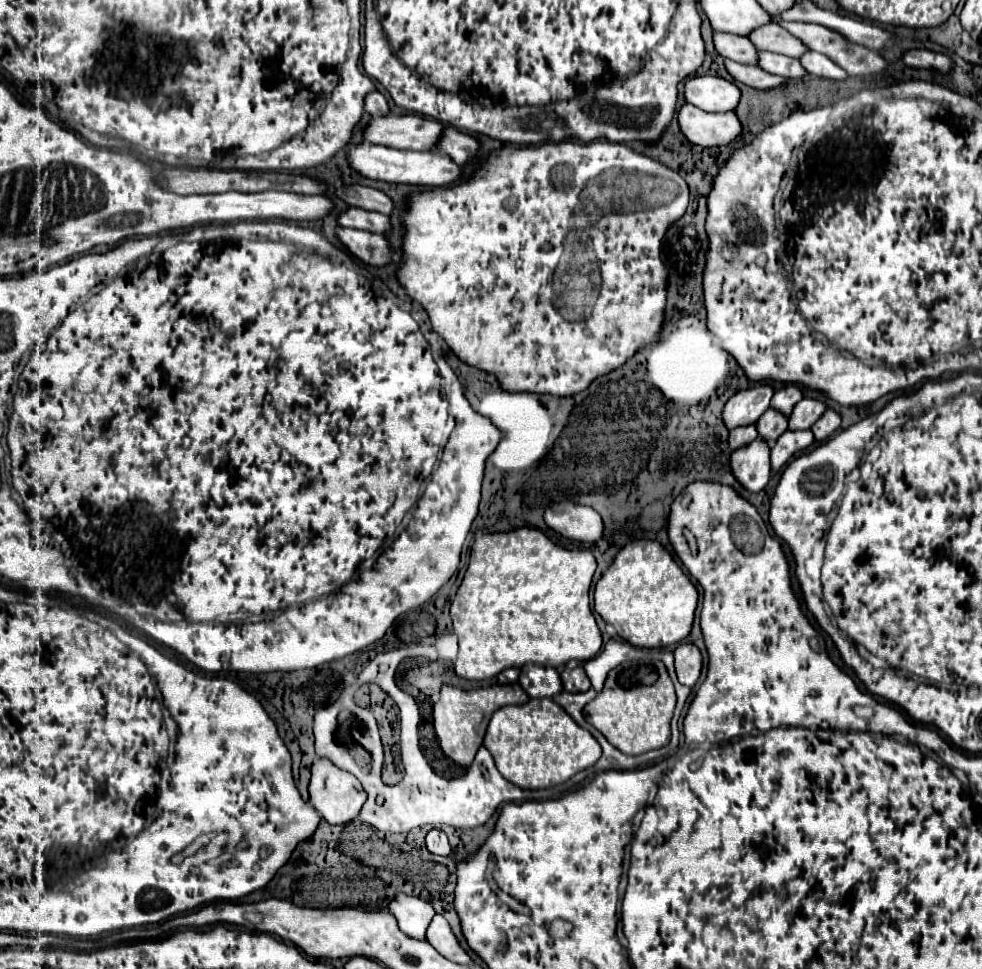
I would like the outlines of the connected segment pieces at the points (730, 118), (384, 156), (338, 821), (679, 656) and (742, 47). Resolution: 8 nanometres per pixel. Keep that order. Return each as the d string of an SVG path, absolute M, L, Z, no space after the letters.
M685 103L679 109L679 127L685 133L685 137L701 147L721 147L733 143L743 127L737 119L735 111L727 113L707 113L699 107Z
M351 143L349 145L349 163L363 177L389 181L389 183L411 183L425 187L447 187L461 179L461 165L455 165L451 157L439 155L437 151L399 151L373 143Z
M327 759L315 761L311 773L313 773L311 775L311 783L309 783L311 805L321 813L321 817L327 819L331 825L343 825L343 823L353 821L359 815L359 811L361 811L361 807L363 807L363 803L367 799L367 795L365 795L361 783L357 781L357 777L347 773L347 771L337 769Z
M683 643L675 649L675 669L679 683L693 687L701 675L701 667L703 667L703 657L693 643Z
M715 33L713 41L715 41L715 49L725 59L733 59L743 65L759 65L759 51L755 49L749 37L741 37L733 33Z

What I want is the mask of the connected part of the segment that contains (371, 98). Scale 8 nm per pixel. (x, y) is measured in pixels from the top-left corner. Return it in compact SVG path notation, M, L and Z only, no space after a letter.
M375 91L371 95L365 97L365 111L373 117L383 117L383 115L389 115L389 105L387 105L387 99Z

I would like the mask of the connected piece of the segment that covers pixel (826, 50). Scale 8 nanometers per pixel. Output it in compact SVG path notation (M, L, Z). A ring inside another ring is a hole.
M779 15L773 17L775 23L783 25L791 35L799 37L811 51L819 51L827 55L831 61L841 65L847 73L855 75L875 75L889 67L889 61L885 61L877 51L871 51L863 45L847 41L841 33L835 33L833 29L827 29L817 23L801 23L801 21L781 21Z

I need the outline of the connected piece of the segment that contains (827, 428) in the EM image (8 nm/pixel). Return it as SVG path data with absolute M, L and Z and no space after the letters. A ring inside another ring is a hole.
M827 409L823 413L823 417L819 417L819 421L811 427L811 431L817 441L825 441L827 437L831 437L839 429L839 425L841 425L841 415L833 409Z

